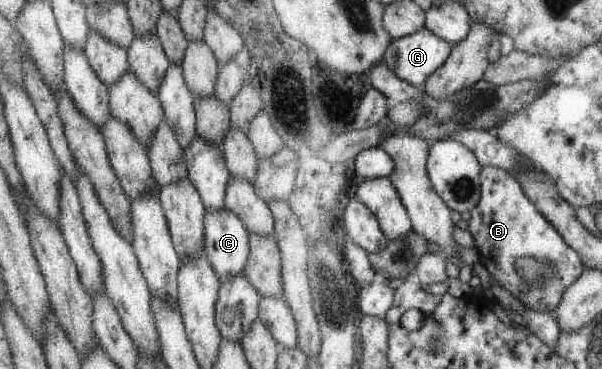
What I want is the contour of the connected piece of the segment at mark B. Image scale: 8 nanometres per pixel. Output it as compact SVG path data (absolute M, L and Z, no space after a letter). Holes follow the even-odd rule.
M487 165L482 169L481 176L482 198L479 205L470 211L471 217L468 219L468 231L478 247L481 263L495 283L510 291L523 305L554 313L567 287L573 285L586 270L582 255L563 239L553 223L531 201L523 184L509 171ZM527 257L549 261L553 275L547 275L543 283L527 285L517 264L519 259Z

